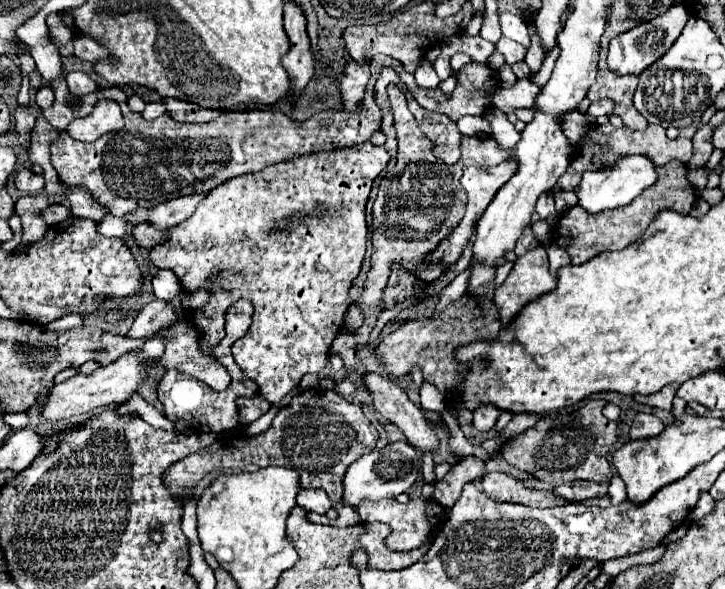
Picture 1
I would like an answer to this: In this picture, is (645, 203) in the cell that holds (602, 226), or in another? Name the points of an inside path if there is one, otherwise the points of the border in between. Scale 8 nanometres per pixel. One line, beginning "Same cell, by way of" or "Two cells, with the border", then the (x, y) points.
Same cell, by way of (613, 230)

